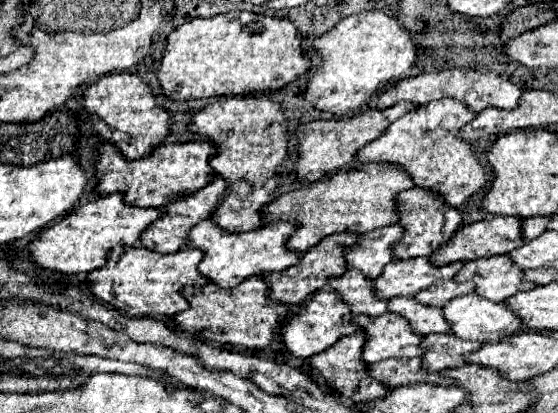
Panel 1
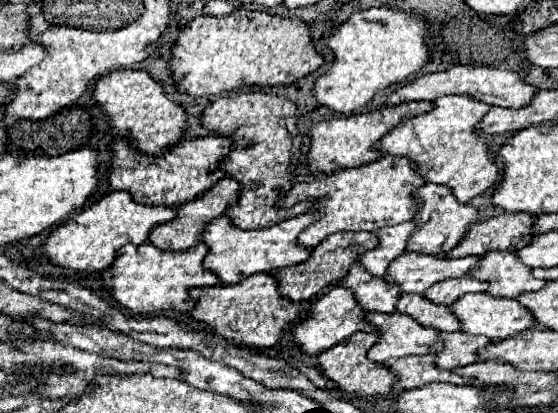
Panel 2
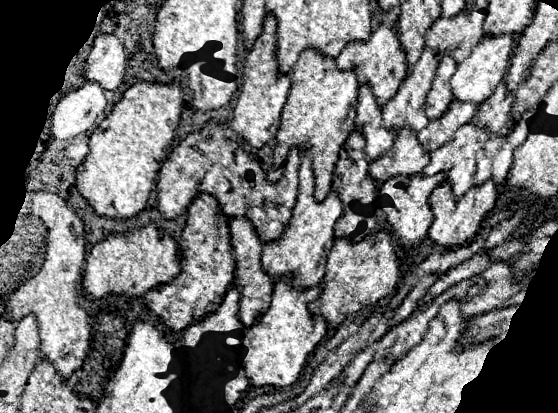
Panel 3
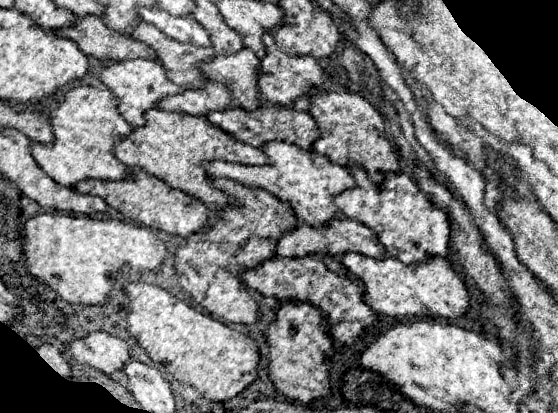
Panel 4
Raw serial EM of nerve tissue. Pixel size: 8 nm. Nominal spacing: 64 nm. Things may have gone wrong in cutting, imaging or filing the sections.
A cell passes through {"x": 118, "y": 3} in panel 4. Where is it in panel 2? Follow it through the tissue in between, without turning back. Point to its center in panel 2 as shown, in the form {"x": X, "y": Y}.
{"x": 508, "y": 277}

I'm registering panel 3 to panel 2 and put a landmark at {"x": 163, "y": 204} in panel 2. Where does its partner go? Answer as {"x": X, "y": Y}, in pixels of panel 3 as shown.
{"x": 218, "y": 305}

